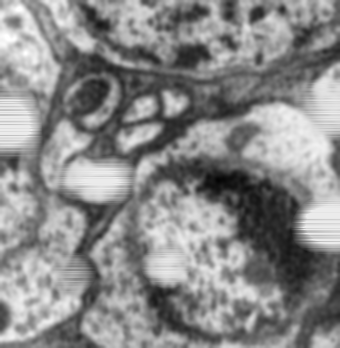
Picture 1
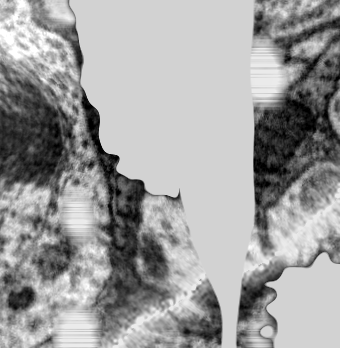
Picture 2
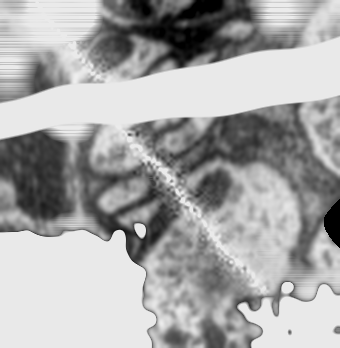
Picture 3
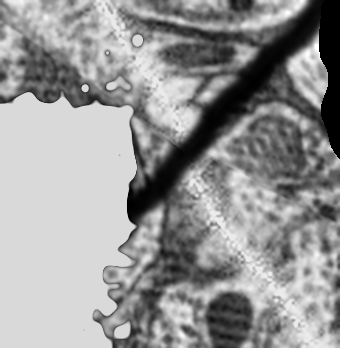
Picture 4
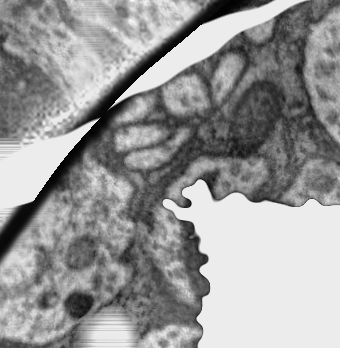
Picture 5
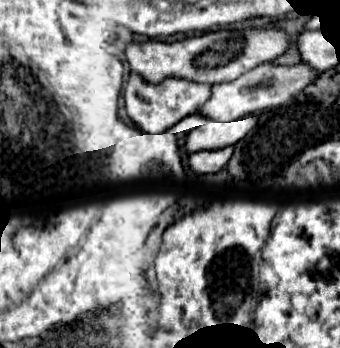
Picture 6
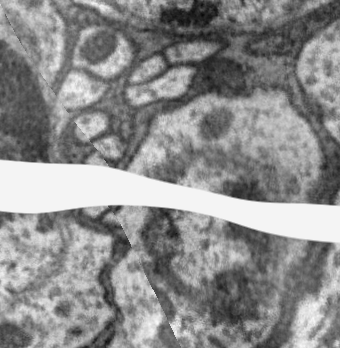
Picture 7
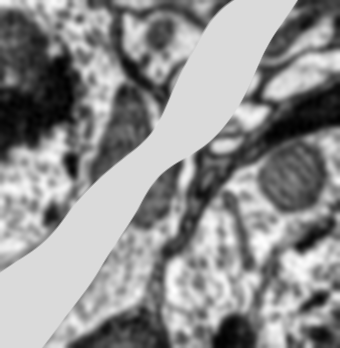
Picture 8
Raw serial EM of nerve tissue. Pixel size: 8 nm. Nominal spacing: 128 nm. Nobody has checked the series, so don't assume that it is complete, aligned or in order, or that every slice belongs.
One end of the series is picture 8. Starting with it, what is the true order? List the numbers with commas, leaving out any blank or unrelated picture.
8, 6, 4, 2, 5, 3, 7, 1

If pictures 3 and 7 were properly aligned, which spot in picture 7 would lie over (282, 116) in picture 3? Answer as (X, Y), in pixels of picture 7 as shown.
(276, 73)

